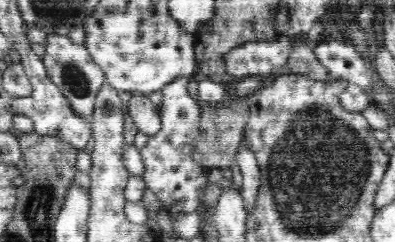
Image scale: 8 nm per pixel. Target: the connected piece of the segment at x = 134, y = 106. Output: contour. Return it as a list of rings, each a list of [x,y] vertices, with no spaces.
[[[138,91],[131,94],[129,100],[128,112],[133,118],[138,131],[146,136],[155,135],[161,127],[159,110],[154,108],[154,103]]]

